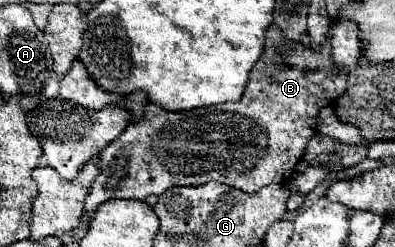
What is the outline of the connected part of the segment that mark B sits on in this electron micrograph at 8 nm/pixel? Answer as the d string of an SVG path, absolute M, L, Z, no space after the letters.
M270 25L266 37L266 51L250 73L248 87L240 101L220 103L212 107L200 107L192 111L166 111L154 103L148 103L140 123L132 123L126 131L112 141L98 157L100 175L96 177L90 193L84 201L84 211L94 213L98 205L108 199L134 199L142 201L148 195L160 195L170 187L202 185L218 181L236 187L246 193L256 193L270 183L284 183L296 169L298 159L304 155L304 147L316 133L316 117L322 107L334 105L334 101L346 91L346 69L336 69L332 63L330 41L324 41L320 49L290 43L280 27Z

